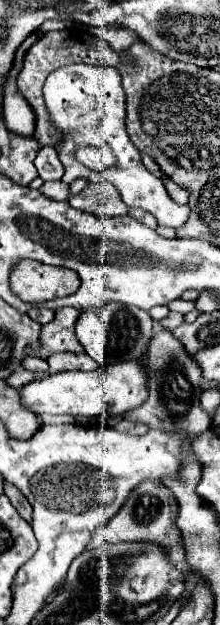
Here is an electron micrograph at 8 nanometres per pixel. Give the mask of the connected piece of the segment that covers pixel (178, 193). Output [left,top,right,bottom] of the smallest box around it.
[163,175,189,205]

